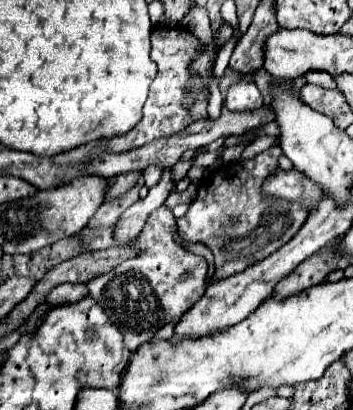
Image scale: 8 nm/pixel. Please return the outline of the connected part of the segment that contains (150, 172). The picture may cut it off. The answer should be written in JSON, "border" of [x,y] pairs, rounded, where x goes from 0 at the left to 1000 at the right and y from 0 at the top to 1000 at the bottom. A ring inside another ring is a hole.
{"border":[[[436,402],[414,410],[408,417],[411,454],[422,461],[439,454],[456,434],[459,417],[462,415],[456,410]]]}

